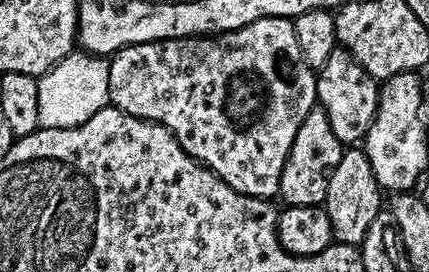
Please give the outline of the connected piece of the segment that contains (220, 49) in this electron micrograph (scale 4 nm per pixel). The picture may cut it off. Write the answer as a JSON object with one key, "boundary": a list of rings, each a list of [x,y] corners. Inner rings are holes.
{"boundary":[[[289,17],[258,18],[237,32],[131,44],[108,60],[108,69],[111,107],[169,128],[182,150],[218,174],[226,186],[247,196],[272,198],[279,193],[282,166],[286,166],[290,146],[294,146],[294,134],[316,104],[317,73],[302,58],[298,34],[294,34]]]}

